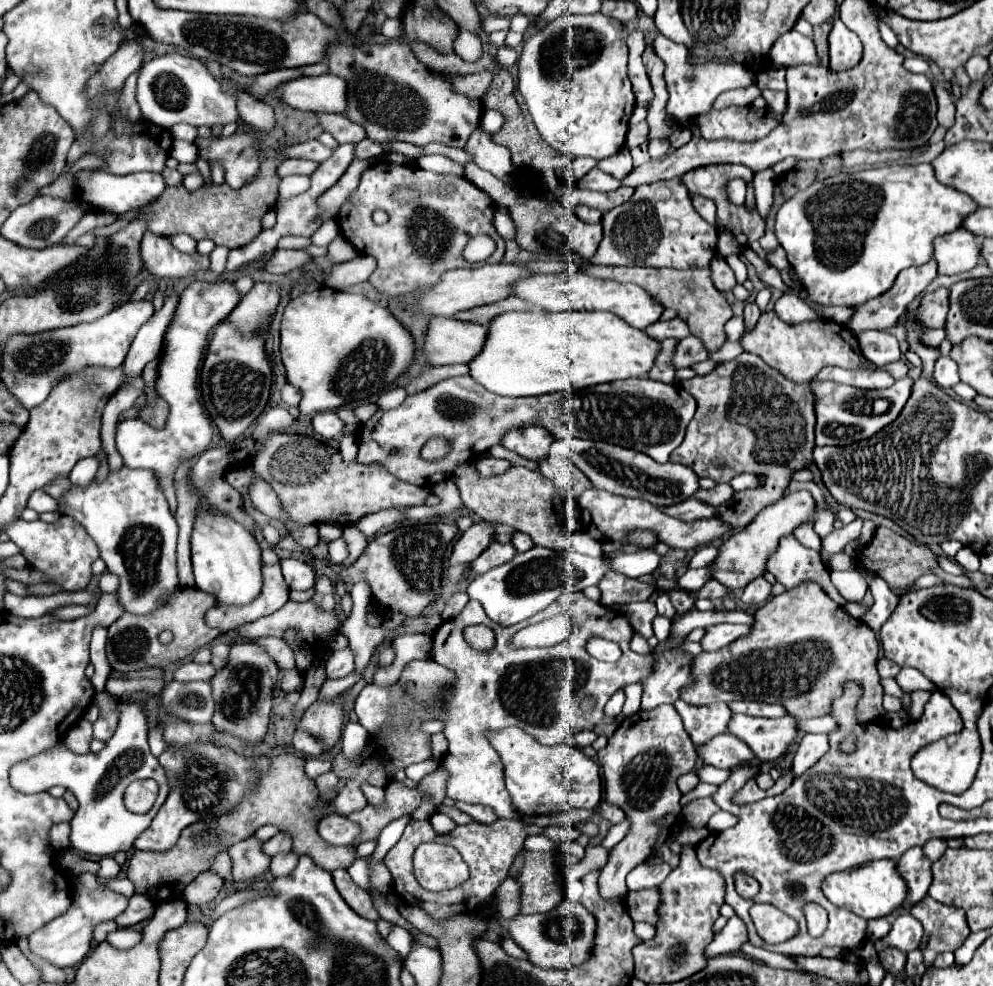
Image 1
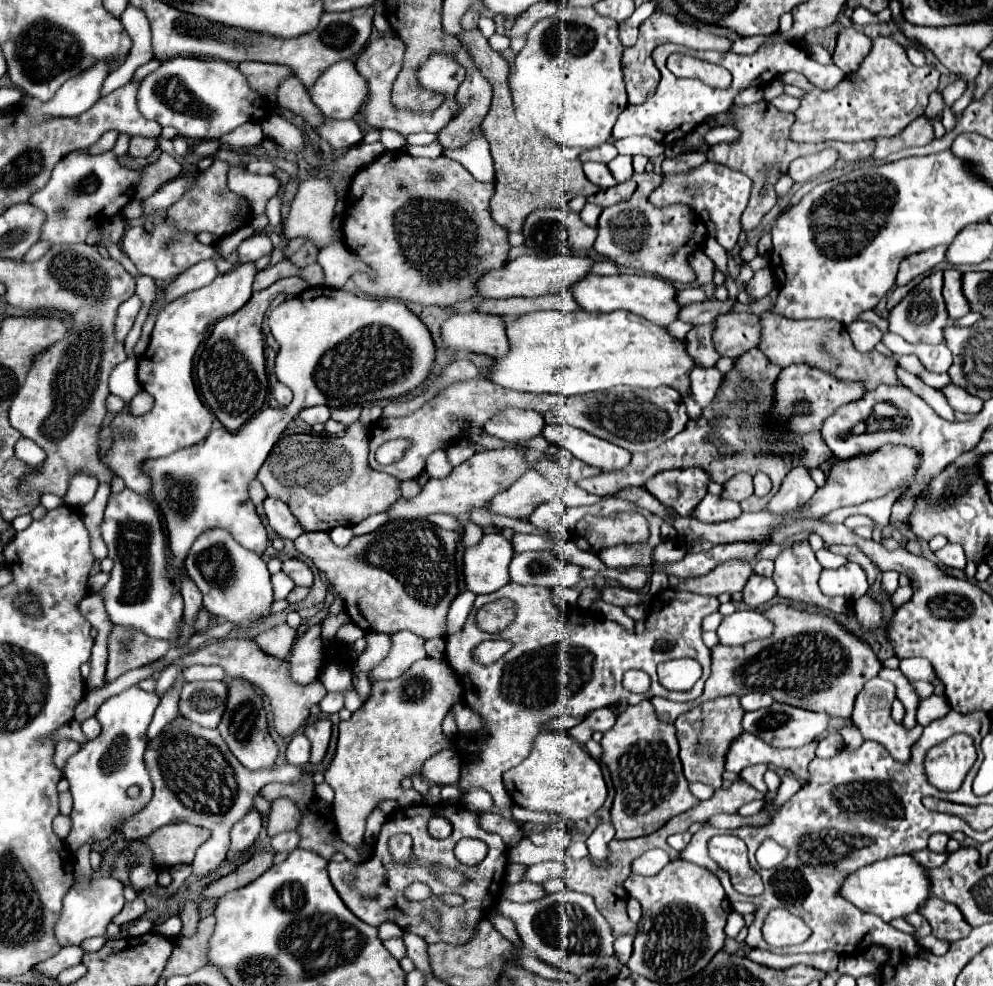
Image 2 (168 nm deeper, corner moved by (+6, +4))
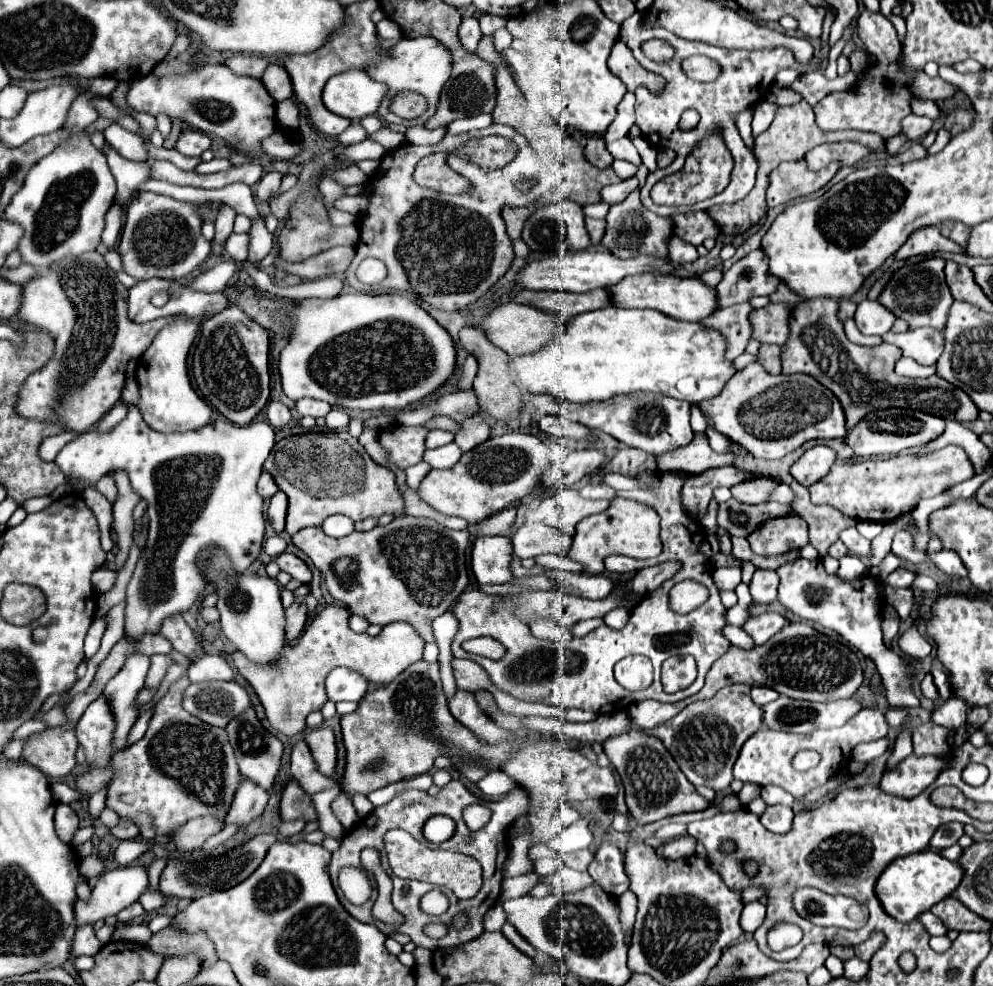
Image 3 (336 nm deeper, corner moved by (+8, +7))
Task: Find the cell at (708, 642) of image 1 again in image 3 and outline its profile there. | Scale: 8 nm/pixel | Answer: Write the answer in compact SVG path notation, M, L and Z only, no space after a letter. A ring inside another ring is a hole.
M761 613L749 617L743 625L743 631L755 641L755 645L763 645L771 635L775 635L787 621L779 613Z

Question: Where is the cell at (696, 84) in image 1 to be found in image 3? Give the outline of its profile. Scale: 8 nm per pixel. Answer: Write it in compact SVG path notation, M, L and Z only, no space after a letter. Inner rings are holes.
M637 11L633 17L629 17L625 23L623 23L623 41L631 47L635 59L647 69L647 71L653 71L661 77L665 77L667 85L663 87L663 91L659 93L651 93L643 87L639 87L635 91L635 97L637 97L637 103L635 103L635 125L641 129L643 137L655 145L655 147L671 147L677 151L677 157L675 161L665 167L665 169L659 169L659 171L653 171L649 173L643 189L641 189L641 203L657 213L657 215L665 215L665 217L671 217L671 215L677 215L677 213L687 213L687 211L699 211L699 209L709 209L713 205L719 205L719 203L735 203L739 199L743 199L755 185L755 171L757 171L757 161L753 157L753 153L745 147L733 119L729 117L731 113L737 113L737 111L743 111L743 109L751 109L757 105L757 101L761 97L767 95L769 91L769 85L771 81L775 79L775 73L779 73L781 69L797 69L800 74L809 73L815 71L820 63L820 60L817 58L811 58L810 62L799 63L795 59L795 55L789 49L764 49L764 50L735 50L729 51L729 49L721 49L721 47L711 47L707 43L697 43L697 41L685 41L685 39L679 39L677 35L669 33L667 29L643 29L643 15ZM649 39L663 39L667 43L671 43L671 47L675 49L675 55L669 59L669 61L661 61L659 65L655 65L655 61L645 61L645 53L643 53L643 43L649 41ZM695 53L701 53L701 55L707 55L707 57L713 57L715 61L721 63L723 67L723 73L719 75L717 81L711 81L711 83L699 83L699 81L693 81L689 79L681 67L679 67L679 61L683 57L689 57L689 55L695 55ZM687 109L697 109L699 115L701 115L701 121L697 125L697 129L691 129L691 131L683 131L679 127L679 119L681 119L681 113L687 111ZM711 133L721 133L721 139L725 141L727 149L731 151L731 157L733 157L733 171L731 171L731 181L729 185L725 187L723 193L707 199L707 201L701 201L701 203L695 203L691 207L661 207L661 205L655 205L649 197L649 191L651 187L671 175L671 173L677 173L687 155L693 153L695 147L699 147L701 139L707 139Z

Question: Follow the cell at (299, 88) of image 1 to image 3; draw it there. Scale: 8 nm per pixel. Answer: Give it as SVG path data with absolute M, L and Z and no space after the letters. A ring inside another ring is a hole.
M349 69L333 75L323 89L323 103L335 115L363 119L373 115L387 91L387 85L373 81L361 69Z

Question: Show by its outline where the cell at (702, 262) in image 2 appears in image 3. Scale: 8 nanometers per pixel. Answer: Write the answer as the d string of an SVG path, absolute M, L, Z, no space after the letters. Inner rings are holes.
M671 237L671 243L669 243L669 259L675 265L687 265L687 263L697 261L699 255L697 255L697 249L691 243L681 241L679 237Z

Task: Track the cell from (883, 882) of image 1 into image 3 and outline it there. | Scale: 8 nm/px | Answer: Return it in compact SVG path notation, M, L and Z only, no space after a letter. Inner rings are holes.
M927 849L921 853L899 857L893 863L889 863L875 883L875 893L887 915L907 923L907 921L913 921L923 911L929 911L941 899L949 897L959 885L961 875L963 875L963 869L957 863L947 861L939 853Z

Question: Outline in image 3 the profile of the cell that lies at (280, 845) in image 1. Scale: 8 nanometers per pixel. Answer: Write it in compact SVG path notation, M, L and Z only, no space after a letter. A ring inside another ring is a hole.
M289 781L281 793L279 815L283 821L303 819L305 823L317 821L317 811L311 803L311 795L307 795L295 781Z

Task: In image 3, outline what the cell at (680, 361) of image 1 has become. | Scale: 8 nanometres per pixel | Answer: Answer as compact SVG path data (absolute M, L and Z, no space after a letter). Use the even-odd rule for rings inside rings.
M741 303L741 305L731 305L725 309L717 309L715 313L711 313L709 317L701 319L699 323L705 327L713 327L715 331L725 335L727 341L727 349L725 349L725 359L735 359L739 357L749 339L751 339L751 325L749 325L749 313L751 313L751 305L749 303Z

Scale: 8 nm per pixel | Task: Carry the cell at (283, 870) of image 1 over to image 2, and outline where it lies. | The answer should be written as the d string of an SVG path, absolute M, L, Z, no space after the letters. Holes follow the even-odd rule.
M287 830L287 832L281 832L277 834L273 840L271 840L271 846L275 852L293 852L299 844L299 834L297 830Z

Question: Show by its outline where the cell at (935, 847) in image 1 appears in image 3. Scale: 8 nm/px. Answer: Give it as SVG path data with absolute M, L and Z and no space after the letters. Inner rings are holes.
M947 823L947 825L941 825L935 835L931 837L931 849L933 851L939 851L939 849L945 849L945 847L951 847L957 843L957 839L963 835L963 825L961 823Z

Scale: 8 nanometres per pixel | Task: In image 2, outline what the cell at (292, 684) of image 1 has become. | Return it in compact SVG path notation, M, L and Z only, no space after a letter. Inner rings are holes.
M311 626L293 646L291 656L291 676L299 684L309 684L317 678L319 668L323 664L323 650L321 650L321 626Z

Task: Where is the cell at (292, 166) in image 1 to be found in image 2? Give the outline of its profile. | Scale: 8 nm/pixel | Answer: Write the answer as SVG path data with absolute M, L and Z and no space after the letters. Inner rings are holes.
M253 160L253 162L247 162L245 168L251 172L251 174L273 174L277 168L267 162L267 160Z

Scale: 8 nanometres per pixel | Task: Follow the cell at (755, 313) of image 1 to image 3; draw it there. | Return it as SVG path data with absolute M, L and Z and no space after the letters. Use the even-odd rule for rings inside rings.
M757 249L725 271L723 281L717 285L717 301L727 301L723 305L735 305L753 295L771 295L779 281L779 277L769 273L767 255Z

